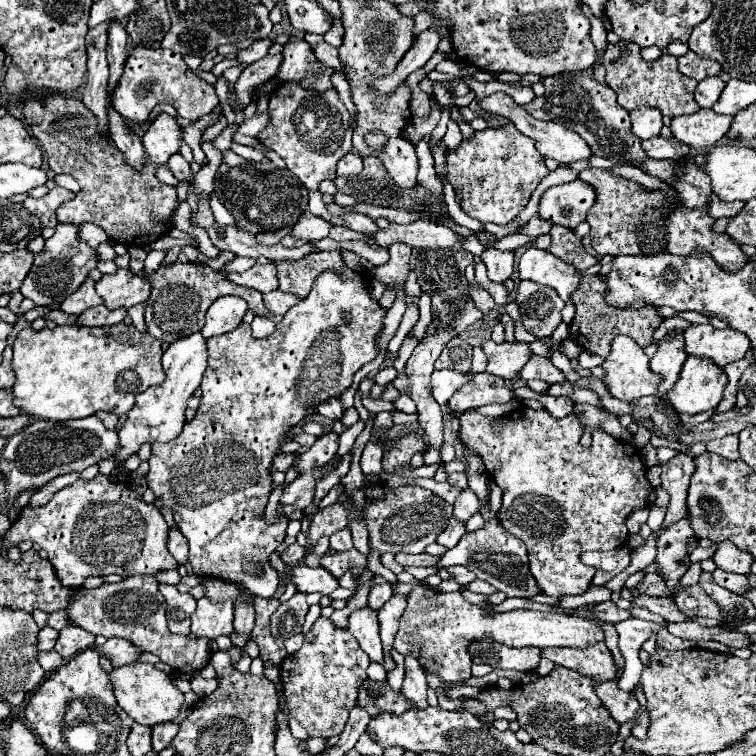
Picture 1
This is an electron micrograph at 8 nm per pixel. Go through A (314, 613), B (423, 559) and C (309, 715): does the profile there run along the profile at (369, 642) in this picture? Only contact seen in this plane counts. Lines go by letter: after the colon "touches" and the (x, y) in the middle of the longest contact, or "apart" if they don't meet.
A: apart
B: apart
C: touches (358, 644)

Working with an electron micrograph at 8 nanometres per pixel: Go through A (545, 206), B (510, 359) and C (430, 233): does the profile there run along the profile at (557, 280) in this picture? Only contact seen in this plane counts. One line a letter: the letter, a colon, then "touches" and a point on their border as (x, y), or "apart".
A: apart
B: apart
C: apart

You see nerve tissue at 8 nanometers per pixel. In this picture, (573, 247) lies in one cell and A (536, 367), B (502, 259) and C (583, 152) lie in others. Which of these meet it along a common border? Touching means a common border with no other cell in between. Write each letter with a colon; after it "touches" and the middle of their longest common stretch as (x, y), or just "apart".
A: apart
B: apart
C: apart

